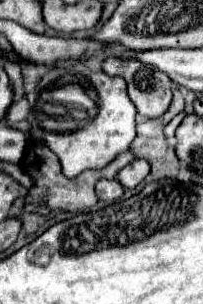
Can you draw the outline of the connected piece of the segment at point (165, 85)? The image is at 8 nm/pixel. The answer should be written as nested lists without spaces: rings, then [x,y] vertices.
[[[109,56],[103,60],[103,72],[107,76],[121,76],[127,82],[127,92],[137,112],[145,118],[159,118],[171,104],[171,80],[155,66],[147,66],[139,60],[123,60]]]

